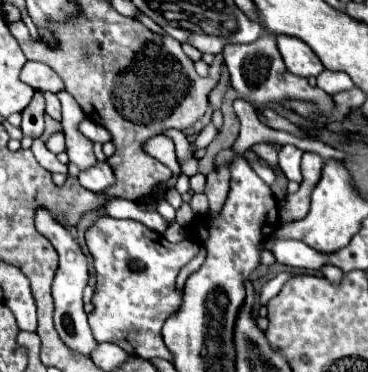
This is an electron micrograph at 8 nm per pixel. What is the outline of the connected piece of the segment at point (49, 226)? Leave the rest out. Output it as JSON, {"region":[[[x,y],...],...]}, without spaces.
{"region":[[[36,208],[36,214],[34,214],[34,224],[36,224],[36,230],[46,236],[52,246],[56,248],[58,256],[60,256],[60,266],[58,266],[58,272],[56,272],[56,278],[54,278],[54,284],[52,284],[52,298],[54,298],[54,328],[58,332],[58,336],[62,338],[62,342],[72,350],[72,352],[78,352],[82,356],[90,356],[98,342],[88,326],[88,320],[86,320],[86,312],[84,312],[84,304],[82,304],[82,292],[86,288],[86,282],[88,282],[88,264],[86,264],[86,258],[78,246],[78,242],[52,218],[52,214],[48,212],[48,208]]]}

